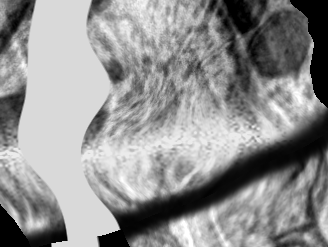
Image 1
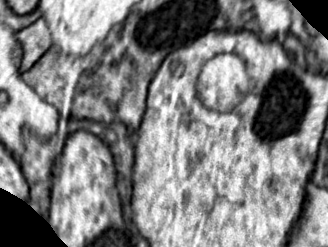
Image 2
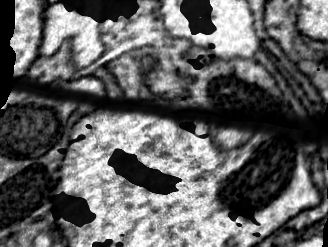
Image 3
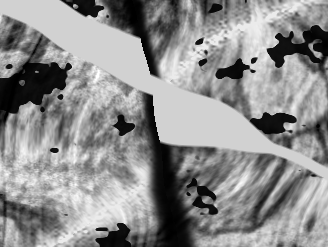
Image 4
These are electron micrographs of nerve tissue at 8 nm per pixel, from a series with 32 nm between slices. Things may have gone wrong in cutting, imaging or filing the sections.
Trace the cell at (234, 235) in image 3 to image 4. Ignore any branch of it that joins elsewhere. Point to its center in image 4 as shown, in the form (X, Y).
(85, 158)

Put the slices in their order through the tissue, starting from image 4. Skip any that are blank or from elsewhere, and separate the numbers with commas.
4, 3, 2, 1

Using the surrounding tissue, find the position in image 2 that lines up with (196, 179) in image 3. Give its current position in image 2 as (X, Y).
(235, 141)

